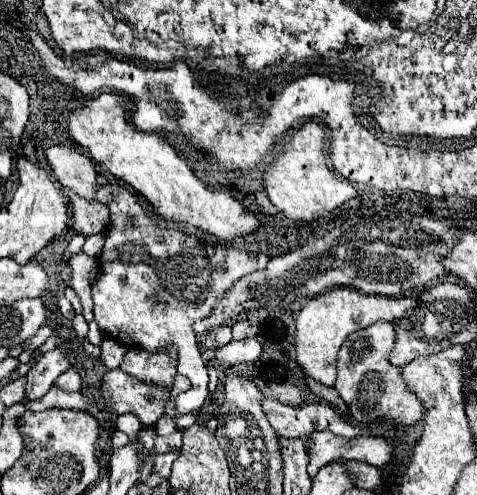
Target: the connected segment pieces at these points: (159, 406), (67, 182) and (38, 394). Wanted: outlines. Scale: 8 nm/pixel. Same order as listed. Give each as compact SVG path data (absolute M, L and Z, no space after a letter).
M116 368L106 372L102 380L102 396L114 412L132 412L144 426L154 426L170 400L170 388L146 384Z
M50 146L44 154L54 176L64 188L84 196L86 200L96 200L94 192L98 190L98 174L88 156L84 156L78 148L68 146Z
M62 348L46 352L38 360L38 364L32 366L26 374L26 378L28 378L26 396L32 400L42 398L50 390L50 386L56 382L56 378L70 368L72 368L72 364L68 360L68 354Z

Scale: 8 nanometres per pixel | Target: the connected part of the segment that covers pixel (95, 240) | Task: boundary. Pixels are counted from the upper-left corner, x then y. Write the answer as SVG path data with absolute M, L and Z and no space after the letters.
M98 232L98 234L92 234L92 236L88 236L86 238L86 244L84 244L84 252L86 254L92 254L92 256L96 256L96 254L100 254L102 252L102 246L104 246L104 234L102 232Z

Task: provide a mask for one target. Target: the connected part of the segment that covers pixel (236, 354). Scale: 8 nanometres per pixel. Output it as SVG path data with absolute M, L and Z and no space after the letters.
M244 338L244 340L232 340L226 346L220 346L212 358L212 364L218 370L228 370L240 362L258 360L258 356L264 352L264 344L258 338Z

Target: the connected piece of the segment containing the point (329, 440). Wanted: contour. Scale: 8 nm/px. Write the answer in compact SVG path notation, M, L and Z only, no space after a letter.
M312 432L308 438L308 474L310 478L316 476L316 472L334 462L334 460L360 460L376 468L384 468L392 456L394 448L384 438L372 438L372 436L360 436L354 440L344 440L340 436L334 436L332 432Z

